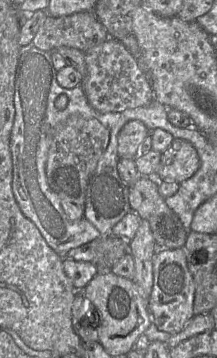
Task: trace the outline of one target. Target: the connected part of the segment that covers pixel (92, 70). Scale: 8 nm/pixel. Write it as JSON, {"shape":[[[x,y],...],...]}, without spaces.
{"shape":[[[107,38],[84,52],[84,57],[86,76],[82,88],[90,105],[99,112],[122,112],[146,106],[154,99],[148,77],[120,41]]]}

